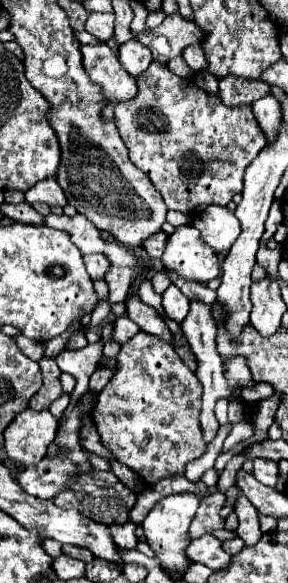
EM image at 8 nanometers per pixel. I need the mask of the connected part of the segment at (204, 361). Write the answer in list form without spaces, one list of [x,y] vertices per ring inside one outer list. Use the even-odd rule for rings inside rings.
[[[191,301],[191,311],[187,313],[187,317],[183,319],[181,323],[181,329],[183,329],[183,335],[193,351],[193,355],[197,357],[197,377],[203,385],[203,409],[201,409],[201,427],[205,431],[205,439],[211,443],[213,437],[217,435],[217,429],[219,429],[219,423],[215,419],[215,413],[213,413],[213,407],[219,399],[227,397],[227,399],[233,399],[233,393],[231,389],[227,387],[227,381],[223,377],[223,361],[219,359],[217,355],[217,349],[215,349],[215,337],[217,337],[217,323],[215,323],[215,317],[211,313],[211,307],[203,305],[201,301]]]

